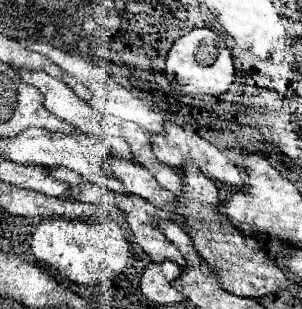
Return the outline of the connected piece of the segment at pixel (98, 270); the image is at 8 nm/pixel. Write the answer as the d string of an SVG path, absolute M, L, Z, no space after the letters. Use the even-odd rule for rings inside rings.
M46 218L38 224L38 228L32 234L30 242L32 254L40 264L46 264L54 270L58 270L64 278L76 282L76 284L98 284L116 278L124 272L128 264L130 246L124 238L124 232L120 224L114 220L104 222L82 222L82 220L66 220L66 218ZM76 254L88 254L88 256L76 256Z

